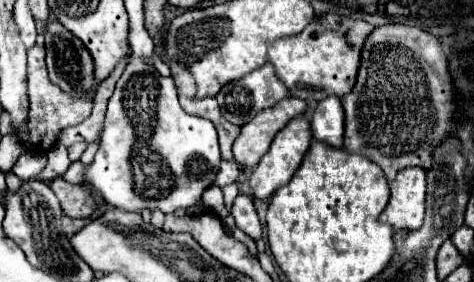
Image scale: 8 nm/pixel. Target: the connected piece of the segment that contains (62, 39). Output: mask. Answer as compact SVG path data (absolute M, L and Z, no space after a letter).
M58 21L48 23L46 27L46 65L48 65L48 75L54 85L64 89L64 93L72 93L72 97L94 97L98 81L94 77L94 61L92 55L88 53L86 45L72 35L68 29L64 29Z

